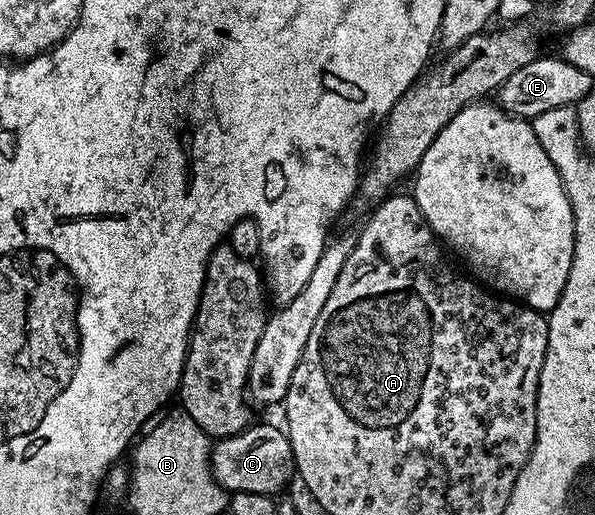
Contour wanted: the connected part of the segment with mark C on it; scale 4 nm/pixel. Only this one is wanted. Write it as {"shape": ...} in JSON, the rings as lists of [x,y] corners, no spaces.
{"shape":[[[251,424],[235,437],[223,437],[213,442],[210,469],[222,488],[230,493],[256,491],[256,495],[278,495],[295,476],[294,452],[289,436],[274,425]]]}

